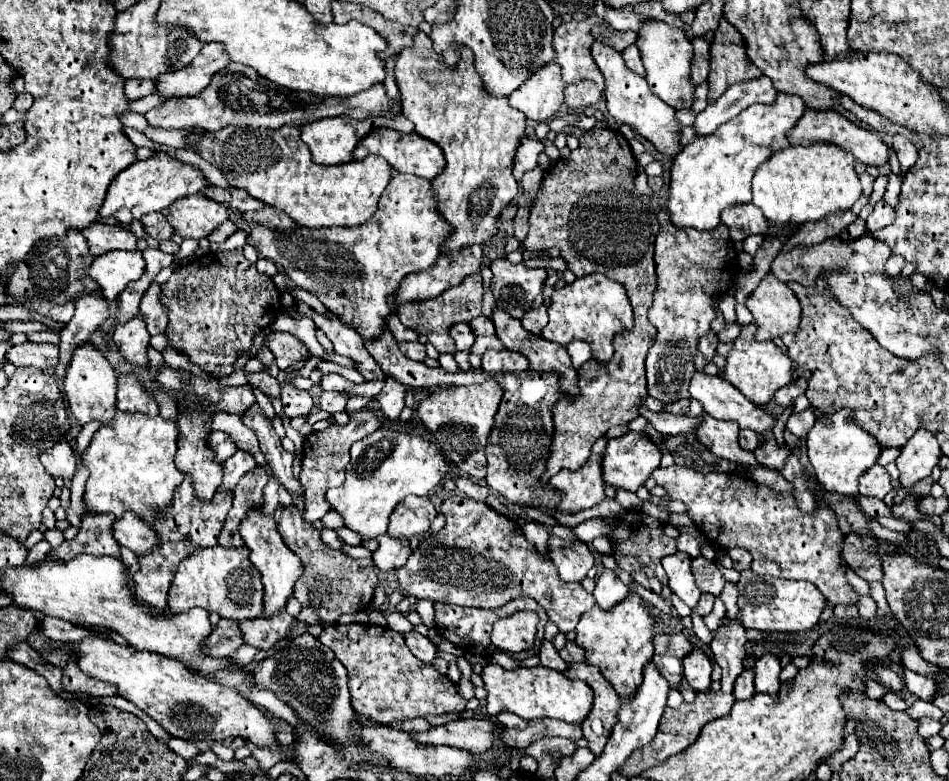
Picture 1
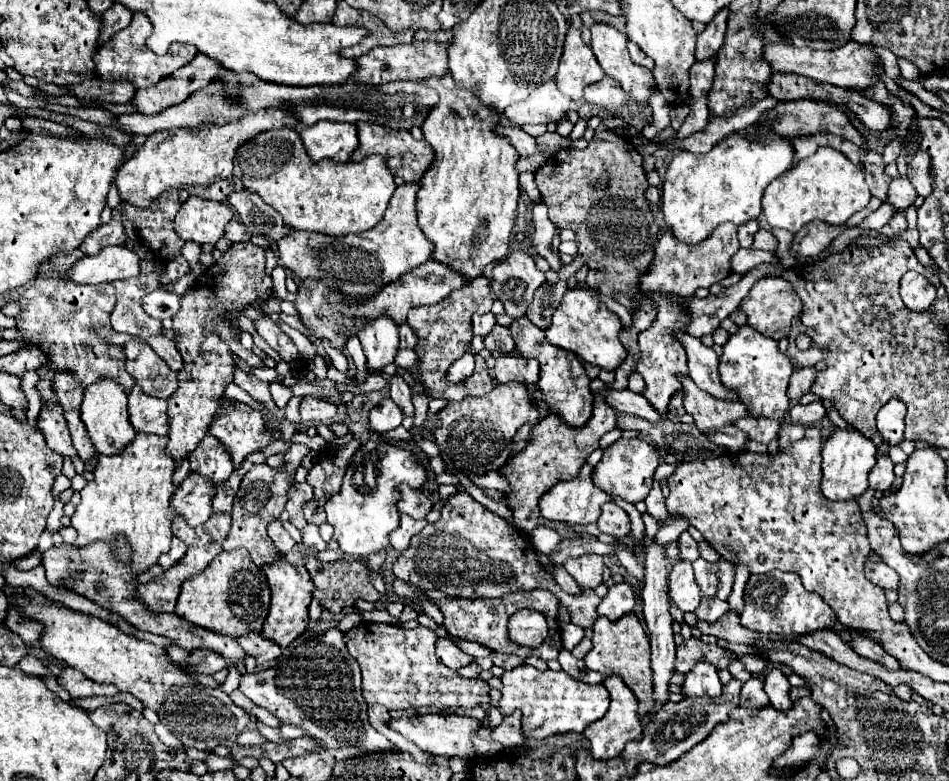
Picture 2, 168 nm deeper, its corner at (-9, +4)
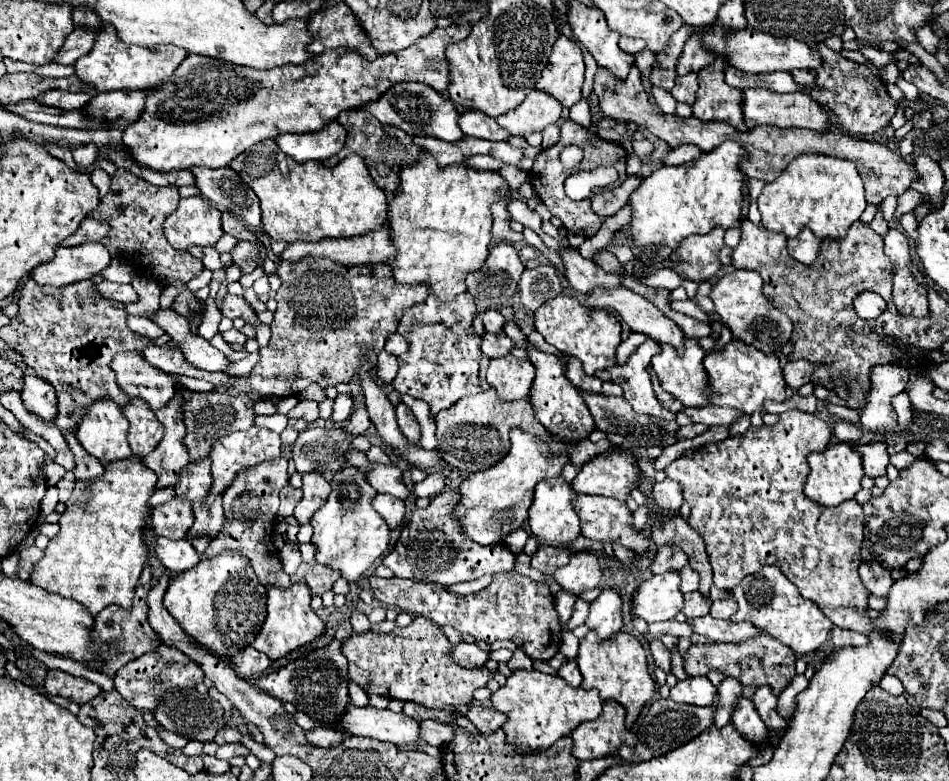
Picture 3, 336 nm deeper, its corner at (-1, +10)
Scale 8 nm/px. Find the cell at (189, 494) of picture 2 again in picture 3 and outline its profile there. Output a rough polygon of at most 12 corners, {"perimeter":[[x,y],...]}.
{"perimeter":[[166,502],[152,510],[158,536],[184,538],[194,524],[190,502]]}

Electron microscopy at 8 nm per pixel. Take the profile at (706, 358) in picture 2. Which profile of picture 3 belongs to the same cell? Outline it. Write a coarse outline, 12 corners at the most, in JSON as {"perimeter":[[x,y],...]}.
{"perimeter":[[596,288],[592,308],[618,312],[632,332],[682,356],[684,332],[628,288]]}

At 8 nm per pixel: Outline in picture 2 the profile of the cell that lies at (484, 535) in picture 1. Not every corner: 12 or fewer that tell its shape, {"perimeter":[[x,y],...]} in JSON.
{"perimeter":[[468,492],[412,538],[392,572],[418,590],[498,598],[548,588],[576,626],[600,598],[568,598],[530,534]]}

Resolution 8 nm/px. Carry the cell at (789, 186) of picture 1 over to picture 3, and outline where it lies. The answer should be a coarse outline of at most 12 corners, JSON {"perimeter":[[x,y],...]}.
{"perimeter":[[796,156],[758,198],[764,228],[844,238],[864,208],[856,164]]}

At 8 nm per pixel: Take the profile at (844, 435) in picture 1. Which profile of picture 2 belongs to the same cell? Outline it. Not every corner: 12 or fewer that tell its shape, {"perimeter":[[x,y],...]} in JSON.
{"perimeter":[[836,428],[822,448],[822,494],[866,492],[876,446]]}

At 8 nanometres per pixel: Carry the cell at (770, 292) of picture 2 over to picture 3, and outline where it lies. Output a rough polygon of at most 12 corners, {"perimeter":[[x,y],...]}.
{"perimeter":[[734,270],[710,298],[734,338],[780,352],[790,318],[758,272]]}

